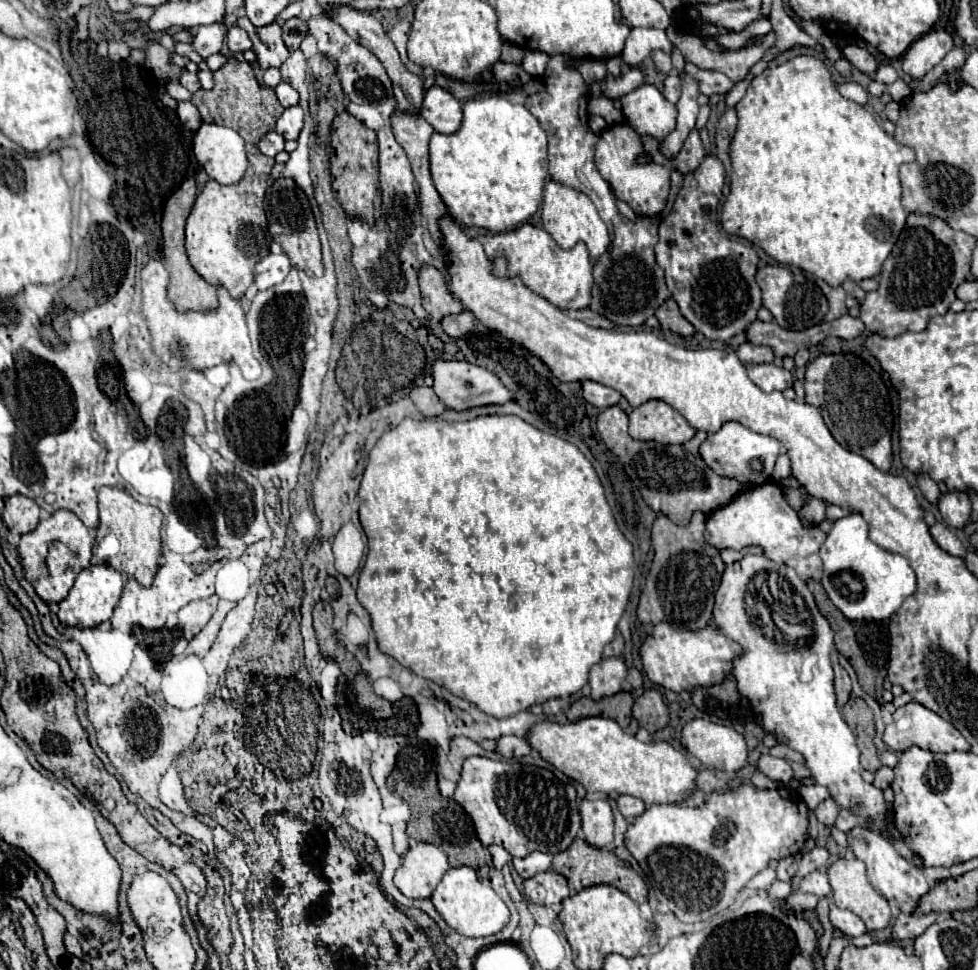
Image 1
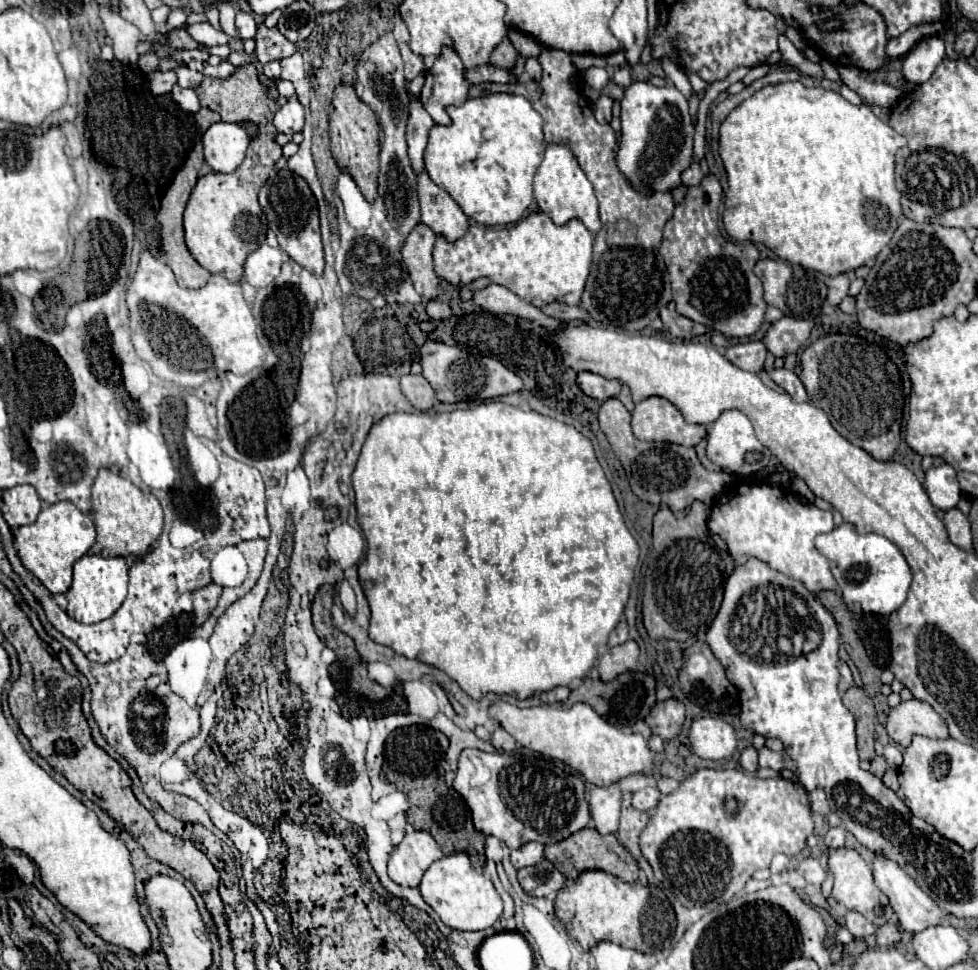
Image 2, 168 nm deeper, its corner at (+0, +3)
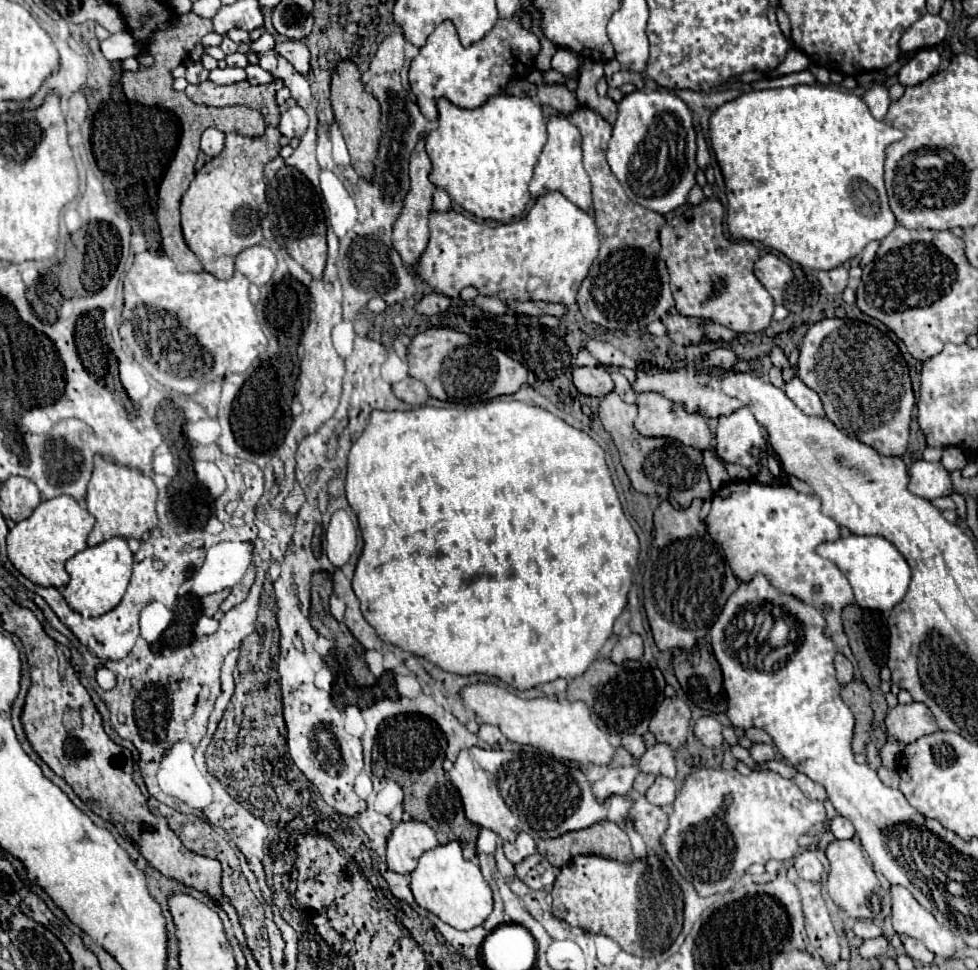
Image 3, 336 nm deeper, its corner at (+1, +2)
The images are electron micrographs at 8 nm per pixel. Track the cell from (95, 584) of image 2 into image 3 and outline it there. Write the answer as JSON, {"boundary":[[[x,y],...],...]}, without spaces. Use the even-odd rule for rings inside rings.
{"boundary":[[[113,537],[95,547],[87,547],[85,551],[75,553],[67,561],[67,573],[71,579],[65,585],[63,597],[69,603],[69,607],[79,611],[81,615],[87,615],[87,617],[103,615],[103,613],[111,611],[111,607],[119,605],[119,601],[129,585],[131,569],[133,569],[133,553],[131,553],[125,537]]]}

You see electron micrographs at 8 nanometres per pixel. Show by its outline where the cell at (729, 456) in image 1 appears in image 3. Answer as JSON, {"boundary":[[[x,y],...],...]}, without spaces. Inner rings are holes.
{"boundary":[[[741,407],[719,417],[715,451],[723,461],[753,467],[767,449],[763,427],[757,423],[749,407]]]}

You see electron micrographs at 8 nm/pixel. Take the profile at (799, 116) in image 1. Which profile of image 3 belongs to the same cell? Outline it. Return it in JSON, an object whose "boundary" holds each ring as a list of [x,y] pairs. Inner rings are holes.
{"boundary":[[[799,84],[795,87],[779,87],[779,89],[761,89],[761,91],[749,91],[749,93],[743,93],[739,95],[737,99],[733,101],[727,101],[723,103],[721,107],[715,109],[715,113],[711,115],[709,119],[709,137],[711,137],[711,147],[713,147],[713,153],[715,153],[715,159],[721,167],[721,173],[723,173],[723,179],[725,179],[725,195],[727,195],[727,201],[729,201],[729,207],[727,207],[727,227],[729,227],[729,233],[733,239],[747,239],[747,241],[759,241],[763,245],[767,245],[769,249],[775,249],[775,251],[781,251],[785,253],[789,259],[793,259],[795,263],[803,265],[803,267],[809,267],[809,269],[833,269],[833,267],[839,267],[843,265],[845,261],[861,255],[863,247],[869,243],[869,241],[881,241],[887,237],[887,233],[891,229],[895,229],[897,221],[895,221],[895,215],[891,213],[889,209],[889,203],[887,203],[887,193],[885,193],[885,183],[883,183],[883,163],[885,163],[885,147],[903,139],[903,131],[887,125],[885,121],[877,121],[865,101],[857,95],[844,91],[838,88],[837,85],[807,85]],[[855,183],[865,183],[869,185],[875,193],[873,197],[877,195],[875,201],[871,201],[865,193],[859,193],[857,189],[853,191]]]}

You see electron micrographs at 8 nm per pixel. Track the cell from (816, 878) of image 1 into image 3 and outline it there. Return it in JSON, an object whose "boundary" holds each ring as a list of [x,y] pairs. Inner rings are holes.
{"boundary":[[[809,849],[801,851],[797,857],[795,857],[795,869],[799,873],[801,879],[807,879],[807,881],[819,881],[821,879],[821,873],[823,873],[823,865],[821,861],[817,859],[817,855]]]}

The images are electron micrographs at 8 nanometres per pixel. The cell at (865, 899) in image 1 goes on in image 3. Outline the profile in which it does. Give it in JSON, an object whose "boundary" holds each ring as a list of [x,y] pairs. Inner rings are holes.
{"boundary":[[[841,839],[829,843],[825,849],[831,871],[827,881],[827,893],[829,897],[849,915],[855,919],[871,919],[871,921],[883,921],[889,915],[889,907],[885,901],[885,893],[879,889],[879,879],[873,871],[871,861],[865,857],[863,847],[857,839]],[[879,895],[879,897],[877,897]]]}

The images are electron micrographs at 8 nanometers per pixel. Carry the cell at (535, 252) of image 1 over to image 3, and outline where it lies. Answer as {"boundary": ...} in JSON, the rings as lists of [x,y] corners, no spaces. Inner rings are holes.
{"boundary":[[[547,191],[545,195],[535,199],[535,205],[529,213],[511,223],[485,225],[469,219],[457,211],[431,211],[429,215],[431,237],[427,249],[421,253],[417,263],[413,265],[413,273],[421,277],[427,285],[431,285],[437,293],[447,297],[459,297],[463,287],[473,285],[481,295],[499,297],[503,301],[547,301],[559,305],[573,305],[579,283],[587,277],[591,263],[599,253],[599,233],[595,227],[595,217],[589,211],[579,209],[559,191]]]}

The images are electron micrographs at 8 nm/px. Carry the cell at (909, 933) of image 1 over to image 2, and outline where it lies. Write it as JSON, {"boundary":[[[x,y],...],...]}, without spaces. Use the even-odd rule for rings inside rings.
{"boundary":[[[888,922],[888,924],[880,926],[878,932],[876,932],[876,942],[878,942],[878,946],[892,946],[892,944],[898,944],[900,938],[902,938],[902,928],[900,928],[900,924]]]}

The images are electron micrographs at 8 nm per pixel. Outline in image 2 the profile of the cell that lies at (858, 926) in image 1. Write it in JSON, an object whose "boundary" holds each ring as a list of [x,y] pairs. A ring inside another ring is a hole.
{"boundary":[[[848,910],[844,914],[844,920],[846,920],[846,928],[854,934],[854,938],[868,938],[876,932],[876,926],[870,924],[862,914],[858,914],[854,910]]]}

